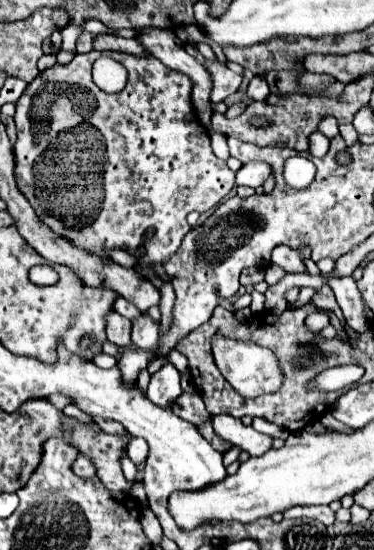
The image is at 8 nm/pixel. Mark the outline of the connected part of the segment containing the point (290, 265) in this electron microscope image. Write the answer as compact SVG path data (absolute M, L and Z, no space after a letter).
M278 245L272 251L272 263L280 265L286 273L302 273L304 271L304 263L298 251L286 247L286 245Z

